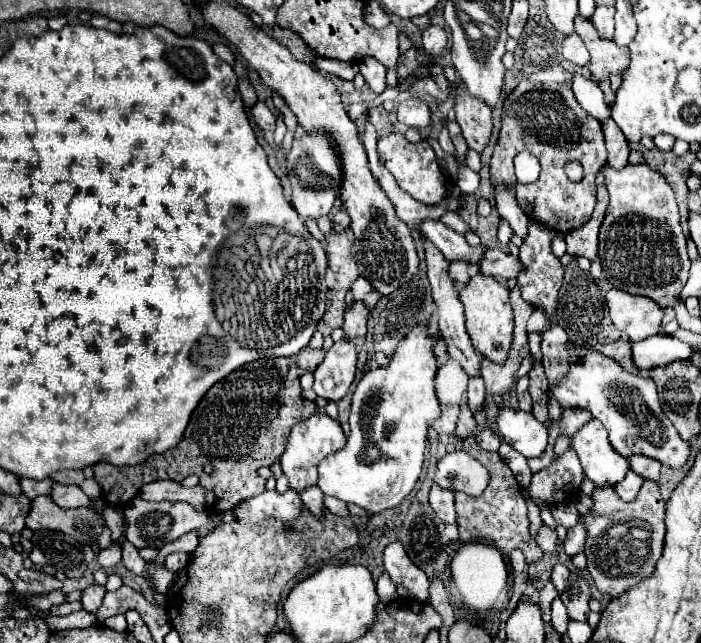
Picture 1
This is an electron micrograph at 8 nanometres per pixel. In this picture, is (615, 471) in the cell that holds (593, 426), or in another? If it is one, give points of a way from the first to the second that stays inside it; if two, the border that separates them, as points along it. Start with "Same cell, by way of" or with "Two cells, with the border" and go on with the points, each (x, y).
Same cell, by way of (603, 449)

